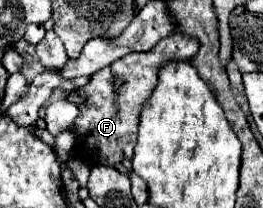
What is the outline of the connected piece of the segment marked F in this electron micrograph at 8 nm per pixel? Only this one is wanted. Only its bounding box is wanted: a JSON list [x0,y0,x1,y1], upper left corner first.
[74,33,196,167]

